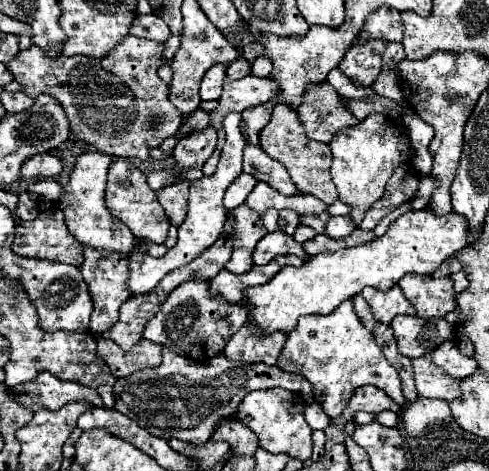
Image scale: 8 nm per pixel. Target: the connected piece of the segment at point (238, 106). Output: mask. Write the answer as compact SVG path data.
M255 75L243 77L239 81L225 81L223 85L223 95L219 99L219 105L211 111L211 127L215 127L217 131L223 127L223 120L227 113L231 111L245 111L249 105L247 103L265 103L271 97L277 95L277 83L271 81L269 77L259 79Z

